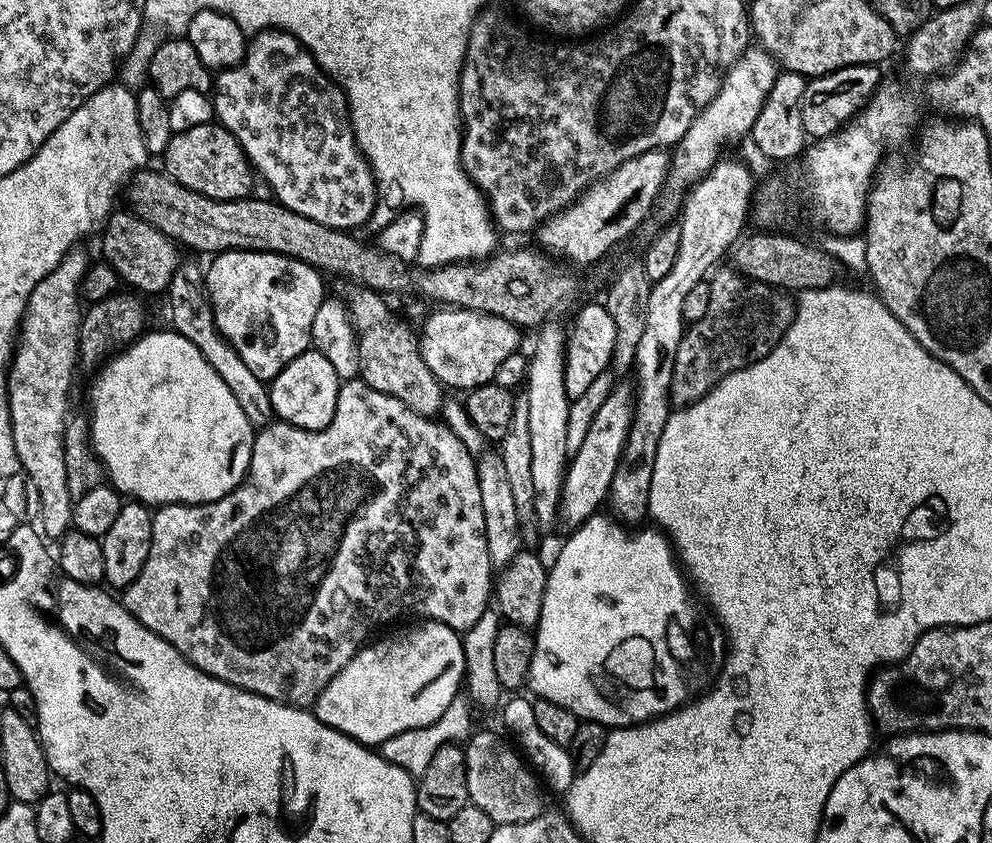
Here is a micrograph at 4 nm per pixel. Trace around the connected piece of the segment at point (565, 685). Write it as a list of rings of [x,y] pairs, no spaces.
[[[597,514],[591,516],[580,527],[571,529],[567,533],[568,541],[561,546],[556,561],[548,568],[546,594],[542,598],[542,614],[534,629],[536,645],[534,646],[534,658],[530,662],[528,671],[527,691],[532,691],[533,697],[549,700],[558,706],[566,706],[566,710],[570,710],[581,720],[593,720],[603,724],[609,730],[628,728],[631,724],[645,724],[647,720],[655,720],[657,716],[675,712],[685,704],[695,701],[715,681],[726,655],[725,633],[719,623],[708,624],[709,617],[706,615],[705,609],[699,603],[696,605],[692,601],[692,596],[688,593],[689,581],[682,571],[682,565],[673,549],[671,540],[655,527],[647,527],[629,530],[625,525],[613,519],[611,515]]]

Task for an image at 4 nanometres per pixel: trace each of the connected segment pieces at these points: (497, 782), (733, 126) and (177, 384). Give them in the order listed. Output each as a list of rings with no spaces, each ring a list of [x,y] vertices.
[[[478,730],[468,738],[464,746],[469,801],[485,811],[497,825],[532,820],[546,808],[542,796],[543,787],[537,775],[519,751],[509,744],[494,732]]]
[[[749,46],[747,50],[743,52],[741,56],[737,60],[735,60],[734,63],[732,63],[731,66],[728,67],[727,72],[723,73],[721,82],[720,82],[720,88],[718,91],[716,91],[716,97],[712,99],[708,103],[706,107],[704,107],[701,112],[694,118],[694,122],[690,126],[688,130],[686,130],[686,134],[682,137],[679,144],[675,145],[674,151],[671,153],[670,156],[670,163],[668,166],[668,178],[666,181],[666,191],[661,195],[659,201],[658,201],[658,212],[661,212],[664,216],[672,216],[675,217],[677,213],[679,213],[681,207],[682,207],[682,197],[687,193],[688,189],[692,187],[692,185],[697,184],[698,181],[703,178],[703,176],[710,171],[710,169],[716,165],[717,160],[721,159],[722,152],[720,152],[720,147],[723,146],[724,140],[740,140],[749,135],[752,131],[752,127],[754,126],[754,118],[758,118],[758,110],[762,108],[762,102],[766,98],[766,94],[770,92],[770,86],[774,84],[776,81],[778,75],[778,60],[777,57],[773,56],[771,52],[767,52],[765,48],[761,48],[759,46]]]
[[[174,330],[167,331],[145,331],[139,340],[135,340],[127,348],[117,352],[95,373],[97,374],[96,381],[93,382],[92,389],[88,392],[88,400],[92,403],[92,416],[87,417],[88,434],[92,438],[92,449],[96,451],[96,457],[104,465],[107,483],[115,488],[121,497],[131,498],[133,501],[149,506],[209,504],[233,492],[248,475],[254,429],[252,423],[246,418],[246,414],[242,414],[242,406],[238,406],[234,394],[230,394],[230,386],[226,386],[226,382],[218,378],[218,370],[214,370],[214,366],[210,366],[210,362],[202,358],[198,346],[194,346],[194,342],[190,342],[185,336]]]

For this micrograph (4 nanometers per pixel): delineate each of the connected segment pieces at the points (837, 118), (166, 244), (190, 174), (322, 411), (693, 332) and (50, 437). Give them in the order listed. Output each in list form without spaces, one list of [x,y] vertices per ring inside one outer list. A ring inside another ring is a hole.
[[[855,64],[834,70],[825,76],[813,76],[802,90],[802,126],[809,137],[834,134],[863,110],[882,83],[881,69],[875,64]]]
[[[113,211],[112,215],[102,225],[99,236],[101,235],[100,248],[104,251],[103,263],[113,268],[121,281],[137,293],[167,293],[178,267],[177,245],[169,240],[166,234],[162,234],[157,228],[150,226],[150,222],[146,222],[135,212],[123,211]]]
[[[219,124],[193,126],[190,130],[173,132],[166,150],[162,153],[163,171],[177,180],[186,190],[206,194],[215,200],[242,200],[249,195],[254,181],[254,169],[248,162],[248,155],[242,146]]]
[[[309,348],[288,363],[269,383],[273,415],[281,423],[298,426],[299,429],[325,429],[336,413],[341,383],[334,366],[320,351]]]
[[[731,266],[717,267],[707,283],[710,286],[710,307],[698,322],[685,327],[682,342],[678,342],[678,350],[674,354],[674,376],[670,378],[668,399],[677,409],[690,407],[731,372],[742,370],[770,354],[796,316],[797,301],[787,291],[752,280]]]
[[[68,252],[62,262],[34,286],[24,311],[22,338],[17,339],[12,363],[8,365],[8,409],[14,450],[18,450],[21,469],[38,489],[39,531],[52,542],[59,541],[73,527],[74,501],[66,487],[64,425],[70,416],[68,394],[72,390],[72,375],[78,369],[80,350],[82,308],[76,303],[82,300],[80,283],[89,263],[86,253]]]

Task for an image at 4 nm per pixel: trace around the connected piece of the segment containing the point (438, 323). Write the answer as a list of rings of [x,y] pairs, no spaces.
[[[444,306],[439,310],[441,312],[430,313],[428,321],[421,328],[418,328],[420,354],[426,362],[426,366],[430,368],[430,374],[434,374],[434,378],[438,378],[441,386],[448,390],[451,388],[471,390],[483,384],[493,383],[498,365],[504,359],[510,358],[510,354],[514,354],[521,347],[521,329],[517,328],[515,324],[506,322],[506,318],[498,318],[481,312],[471,312],[465,308]]]

